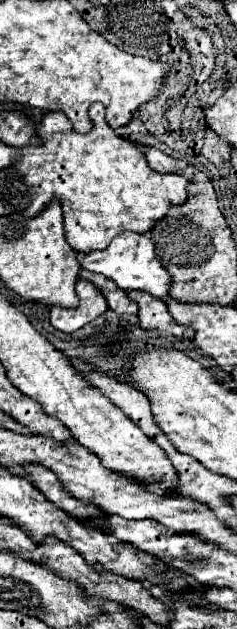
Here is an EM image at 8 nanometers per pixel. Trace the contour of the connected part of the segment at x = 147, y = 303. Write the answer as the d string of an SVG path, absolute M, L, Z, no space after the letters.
M129 291L127 295L133 301L137 301L137 305L139 305L139 325L143 329L159 329L159 331L167 331L175 337L187 337L187 339L193 337L191 327L181 327L175 323L165 301L153 297L145 291Z

